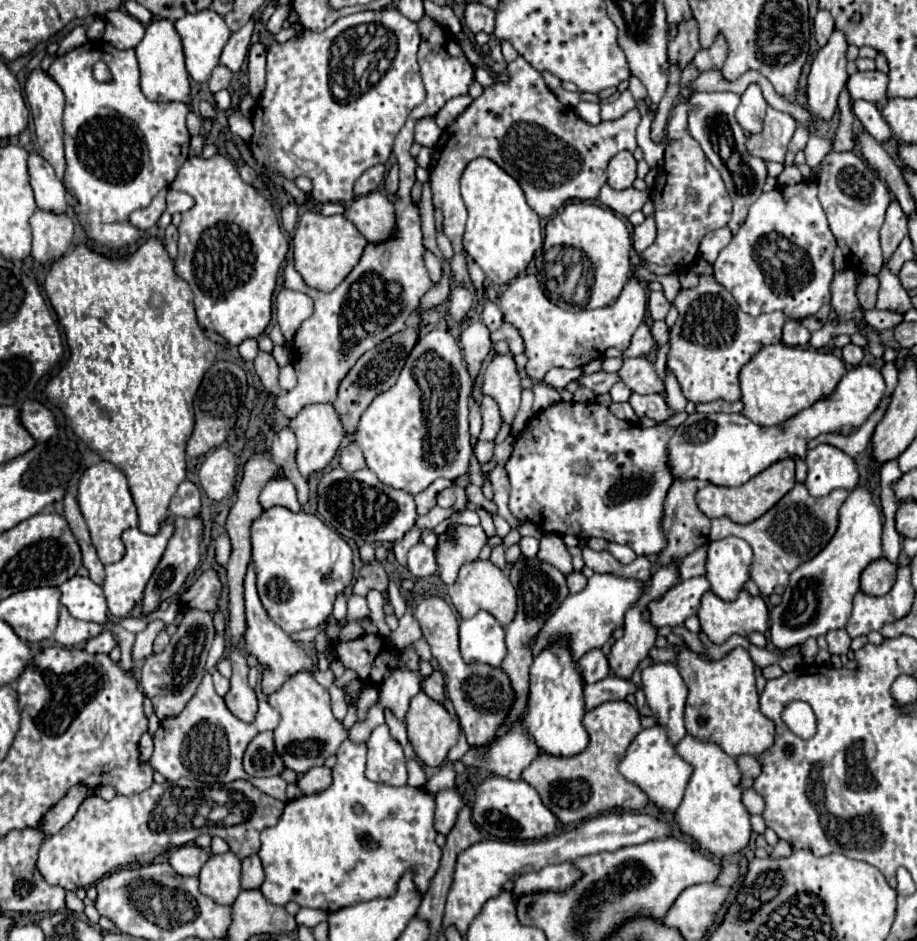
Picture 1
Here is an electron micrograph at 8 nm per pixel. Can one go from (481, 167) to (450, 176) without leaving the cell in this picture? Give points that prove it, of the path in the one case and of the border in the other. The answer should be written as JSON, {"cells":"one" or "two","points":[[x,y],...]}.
{"cells":"two","points":[[464,201],[461,197],[460,180],[466,166],[472,160],[481,157],[490,158],[492,162],[495,162],[508,174]]}

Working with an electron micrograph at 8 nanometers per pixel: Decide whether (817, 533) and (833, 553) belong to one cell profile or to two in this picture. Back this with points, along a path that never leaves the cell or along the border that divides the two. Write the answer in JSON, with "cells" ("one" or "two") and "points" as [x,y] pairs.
{"cells":"two","points":[[805,562],[815,558],[828,545],[828,542],[831,542],[832,538],[835,537],[839,516]]}

